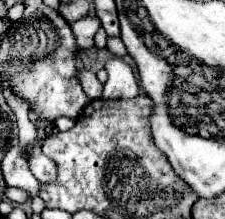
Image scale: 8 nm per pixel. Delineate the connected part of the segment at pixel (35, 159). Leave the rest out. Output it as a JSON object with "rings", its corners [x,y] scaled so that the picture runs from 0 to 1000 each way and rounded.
{"rings":[[[191,699],[129,717],[129,772],[138,772],[138,790],[173,817],[173,836],[218,836],[218,826],[236,826],[236,808],[253,799],[253,763],[244,763],[236,735],[227,735],[218,717],[200,717]]]}

